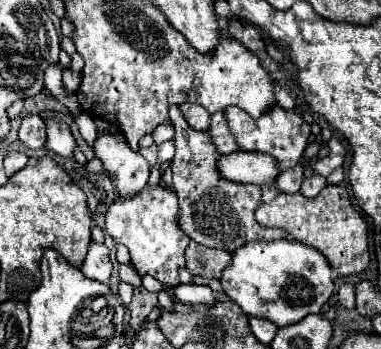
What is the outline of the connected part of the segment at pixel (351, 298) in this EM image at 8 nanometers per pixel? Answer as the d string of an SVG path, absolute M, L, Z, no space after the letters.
M343 284L337 292L337 300L345 308L355 308L355 286L353 284Z

